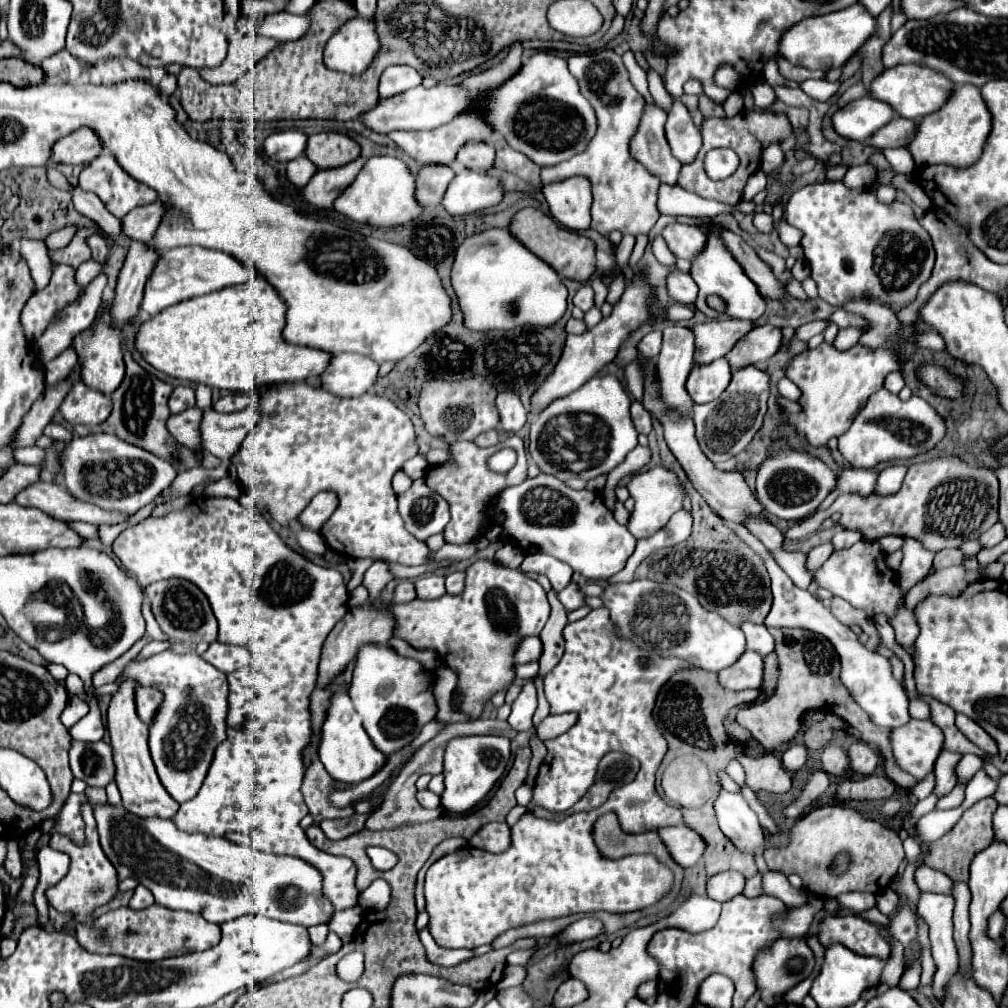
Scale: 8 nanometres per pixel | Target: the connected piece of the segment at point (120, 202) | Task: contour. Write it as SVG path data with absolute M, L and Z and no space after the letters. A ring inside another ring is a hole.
M103 152L101 156L97 156L93 162L89 162L81 174L79 174L79 188L87 190L87 192L93 192L101 198L101 202L105 204L105 208L115 216L115 218L123 218L127 212L131 212L131 208L137 208L137 206L145 206L147 202L153 202L157 200L157 192L141 182L137 182L135 178L131 178L121 166L119 162L115 160L113 154L107 154Z

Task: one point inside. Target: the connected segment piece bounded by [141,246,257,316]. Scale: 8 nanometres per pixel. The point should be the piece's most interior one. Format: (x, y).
(184, 273)

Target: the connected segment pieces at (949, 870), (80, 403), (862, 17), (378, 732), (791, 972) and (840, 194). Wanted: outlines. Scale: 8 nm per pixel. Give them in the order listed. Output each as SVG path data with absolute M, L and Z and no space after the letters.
M983 798L975 802L971 808L963 812L955 828L951 828L943 838L935 840L929 845L929 851L924 859L924 864L931 868L945 872L949 878L955 882L967 882L969 880L969 864L973 856L983 850L983 846L989 846L993 840L993 814L997 810L997 800L995 798Z
M75 378L59 412L71 426L101 424L111 414L111 396L97 392L85 386L81 378Z
M853 4L839 12L831 12L825 16L813 16L813 18L805 18L797 22L791 30L783 34L781 54L789 62L801 64L809 70L829 72L831 68L843 66L855 52L859 52L859 48L875 34L875 28L877 28L877 22L867 12L867 8L861 4Z
M363 646L357 654L355 660L355 670L353 670L353 680L351 680L351 688L349 688L349 698L355 706L355 710L361 714L363 718L363 728L369 734L369 738L373 740L373 744L383 752L383 754L395 754L399 750L403 750L407 744L411 744L421 728L435 718L437 706L435 706L435 698L431 692L433 686L433 678L431 674L427 674L425 670L421 670L419 662L413 662L409 658L401 658L397 654L393 654L391 648L381 648L381 646Z
M805 938L777 940L769 950L763 950L759 954L759 960L755 964L755 978L757 978L757 988L761 990L761 1000L767 1002L767 1006L783 1002L783 994L801 980L805 980L813 972L813 968L815 968L815 956L807 946Z
M831 180L803 186L787 204L787 222L803 232L801 248L811 268L811 278L817 282L819 298L831 306L843 306L853 294L877 294L877 298L889 302L893 310L901 310L915 300L919 286L931 276L935 260L931 236L919 224L913 208L905 202L883 204L871 188L855 190Z

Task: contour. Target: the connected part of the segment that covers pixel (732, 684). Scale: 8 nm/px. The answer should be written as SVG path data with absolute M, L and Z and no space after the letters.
M745 652L733 666L719 672L719 682L729 690L761 688L765 658L759 652Z

